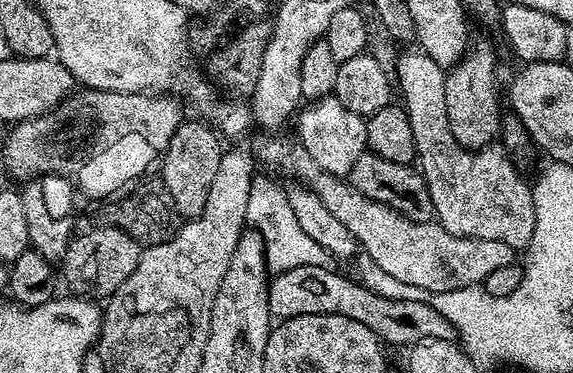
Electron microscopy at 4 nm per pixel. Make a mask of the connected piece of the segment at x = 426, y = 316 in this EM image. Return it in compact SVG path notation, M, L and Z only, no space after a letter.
M308 263L302 267L294 266L286 271L278 271L269 280L269 314L274 320L308 315L338 315L351 317L359 325L367 325L382 344L408 349L414 343L434 339L435 341L454 341L457 329L449 319L440 316L430 303L423 301L391 301L391 297L379 297L367 289L360 281L348 279L326 265Z

